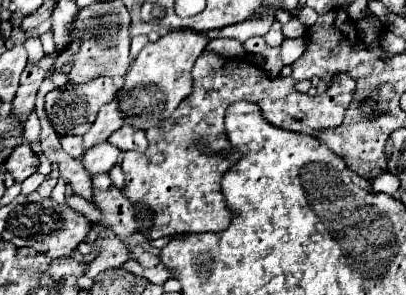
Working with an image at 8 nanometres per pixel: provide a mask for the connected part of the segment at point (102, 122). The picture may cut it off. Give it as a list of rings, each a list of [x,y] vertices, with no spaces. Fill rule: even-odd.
[[[117,101],[107,103],[105,107],[101,107],[101,111],[97,113],[95,123],[91,125],[89,133],[83,135],[83,149],[91,149],[103,141],[107,141],[107,137],[117,131],[123,125],[121,121],[121,113],[117,109]]]

